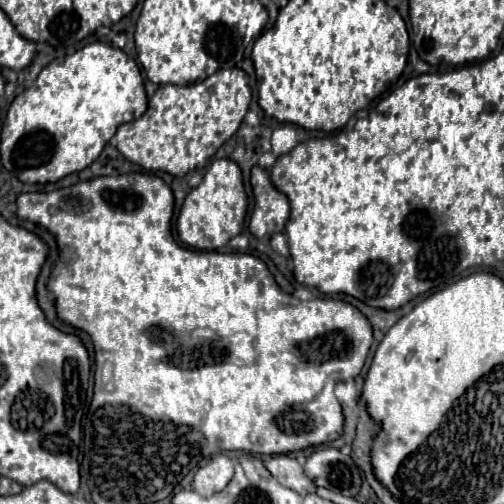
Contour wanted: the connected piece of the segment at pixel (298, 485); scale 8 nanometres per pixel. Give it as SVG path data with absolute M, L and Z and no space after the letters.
M278 454L278 456L272 456L266 460L266 468L286 488L292 488L300 494L308 494L308 492L316 490L312 480L308 480L308 476L304 476L304 470L296 458L290 458L286 454Z

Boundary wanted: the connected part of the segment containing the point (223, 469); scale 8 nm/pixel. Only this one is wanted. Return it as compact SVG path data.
M216 454L206 466L202 466L194 476L194 488L202 496L212 496L222 492L234 476L234 460L224 454Z

